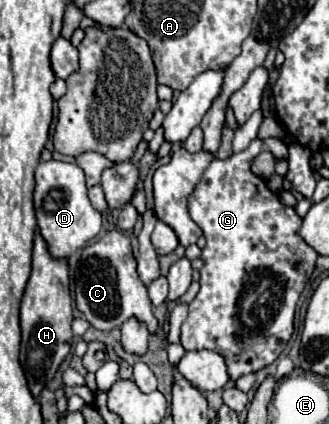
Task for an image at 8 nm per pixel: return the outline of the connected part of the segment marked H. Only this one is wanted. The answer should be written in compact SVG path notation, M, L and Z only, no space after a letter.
M35 231L33 241L33 271L25 287L21 303L21 365L25 369L31 393L37 397L41 389L53 379L61 361L69 355L71 349L71 291L69 291L69 265L67 259L53 259L49 255L49 245L41 239L41 233Z

